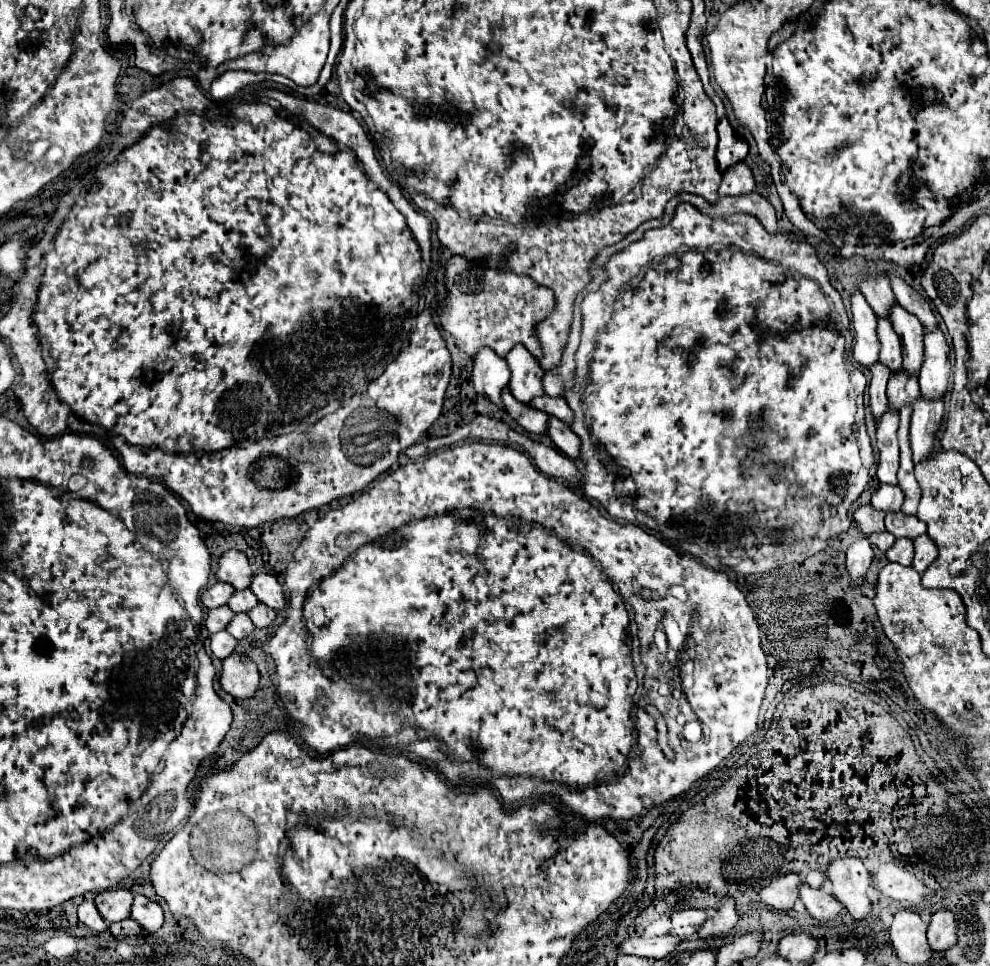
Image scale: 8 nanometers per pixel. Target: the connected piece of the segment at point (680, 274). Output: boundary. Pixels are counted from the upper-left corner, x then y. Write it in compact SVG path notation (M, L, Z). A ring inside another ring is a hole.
M680 204L668 226L648 230L640 242L634 242L626 250L614 254L606 264L606 272L608 272L608 282L604 282L598 292L588 294L582 302L584 322L582 322L582 342L576 352L576 362L578 362L576 386L572 392L566 394L566 402L574 412L574 424L570 428L582 440L580 460L586 464L584 476L588 476L584 494L598 500L610 516L622 518L626 522L634 522L638 526L646 526L666 536L666 544L670 544L670 548L678 552L680 550L688 552L694 558L700 558L710 568L728 566L743 576L770 572L772 568L776 569L788 564L790 558L794 558L796 562L803 562L824 550L828 546L828 541L836 537L828 536L830 516L834 516L836 506L842 502L848 486L854 482L862 466L860 440L856 436L856 430L858 430L856 426L858 426L858 416L862 418L862 410L864 410L865 418L865 403L862 408L860 390L856 390L850 380L852 366L850 366L848 351L852 350L854 341L851 321L842 304L842 298L838 296L836 288L828 280L824 264L816 256L816 250L806 242L792 242L784 234L766 232L762 224L754 220L754 216L730 216L726 220L710 220L708 216L702 216L694 206ZM714 244L736 246L742 252L730 250L730 248L706 250L704 254L690 252L690 250L710 248ZM682 248L690 248L690 250L684 252L682 256L676 256ZM588 384L590 388L586 390L586 396L582 398L580 388L584 390L584 386ZM582 400L586 404L586 424L582 424ZM590 436L614 458L614 462L620 466L624 476L614 476L614 468L606 468L606 464L598 460L598 454L594 452L594 440L590 440Z

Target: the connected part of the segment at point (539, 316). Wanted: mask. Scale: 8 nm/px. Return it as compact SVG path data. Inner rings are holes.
M452 256L446 264L444 270L444 286L446 286L446 298L438 302L440 310L440 324L442 328L456 340L456 346L466 352L468 358L476 358L480 348L492 348L500 358L506 358L510 348L516 344L526 346L526 350L540 358L542 356L542 346L536 336L536 326L554 310L554 292L546 286L536 284L530 276L520 276L510 270L500 270L500 268L486 268L482 262L472 262L466 256Z

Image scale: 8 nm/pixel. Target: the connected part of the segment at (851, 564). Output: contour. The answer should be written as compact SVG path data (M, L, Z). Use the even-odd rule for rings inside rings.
M860 538L856 540L848 552L846 552L846 568L848 568L848 574L850 574L850 584L852 586L860 586L866 578L866 572L870 568L870 562L872 562L872 546L868 542L868 538Z

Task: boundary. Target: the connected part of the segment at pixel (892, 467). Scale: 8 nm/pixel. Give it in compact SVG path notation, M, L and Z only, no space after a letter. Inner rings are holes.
M886 410L886 414L882 416L880 424L878 424L878 450L880 450L880 458L878 458L878 470L876 476L882 484L898 484L896 480L896 472L898 472L898 438L896 438L896 430L898 430L898 414L894 410Z

